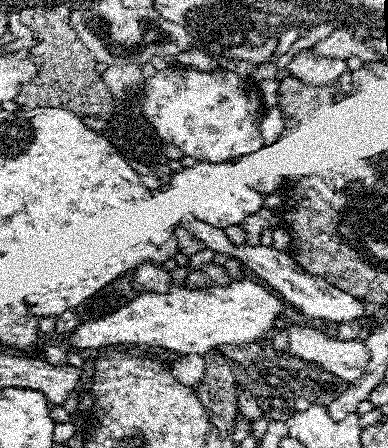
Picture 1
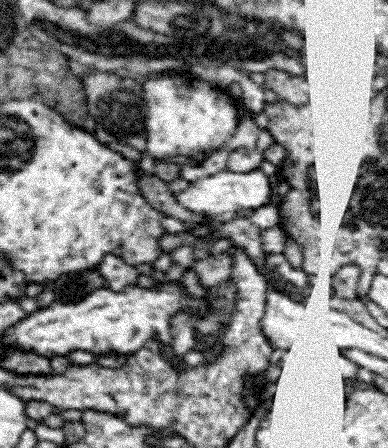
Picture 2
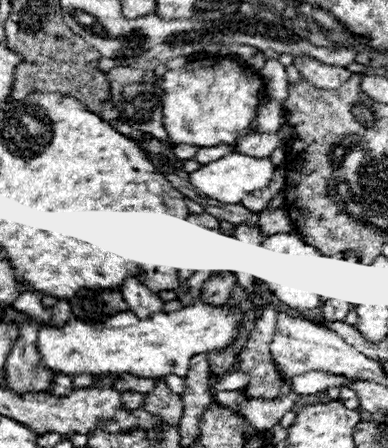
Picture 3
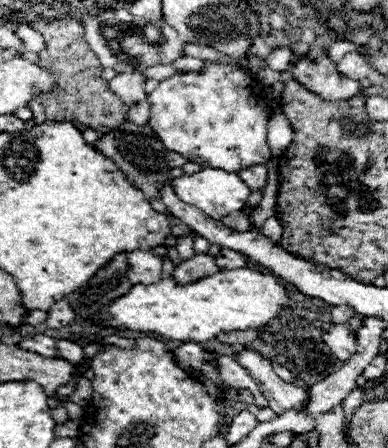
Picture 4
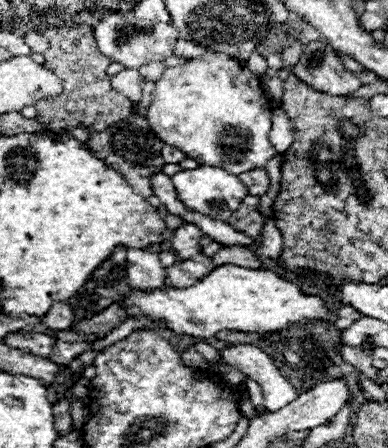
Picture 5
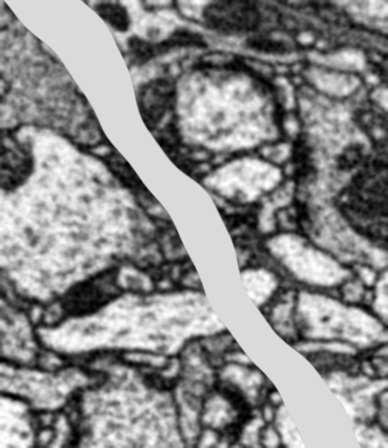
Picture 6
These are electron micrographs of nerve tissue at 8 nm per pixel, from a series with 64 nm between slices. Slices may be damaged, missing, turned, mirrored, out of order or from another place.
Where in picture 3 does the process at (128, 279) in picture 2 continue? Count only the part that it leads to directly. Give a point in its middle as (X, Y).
(142, 302)

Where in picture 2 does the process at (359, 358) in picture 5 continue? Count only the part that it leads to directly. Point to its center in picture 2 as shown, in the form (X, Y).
(289, 326)

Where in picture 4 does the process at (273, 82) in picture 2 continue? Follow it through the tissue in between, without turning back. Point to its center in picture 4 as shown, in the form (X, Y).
(319, 75)

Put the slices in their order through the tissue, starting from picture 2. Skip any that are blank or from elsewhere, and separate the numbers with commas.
2, 3, 6, 1, 4, 5

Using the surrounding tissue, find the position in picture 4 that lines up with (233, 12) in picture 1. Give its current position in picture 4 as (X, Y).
(234, 15)

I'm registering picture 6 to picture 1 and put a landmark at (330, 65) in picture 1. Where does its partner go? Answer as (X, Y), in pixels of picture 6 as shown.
(349, 79)

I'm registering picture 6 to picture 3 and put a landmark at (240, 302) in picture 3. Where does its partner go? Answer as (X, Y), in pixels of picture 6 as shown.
(260, 273)

